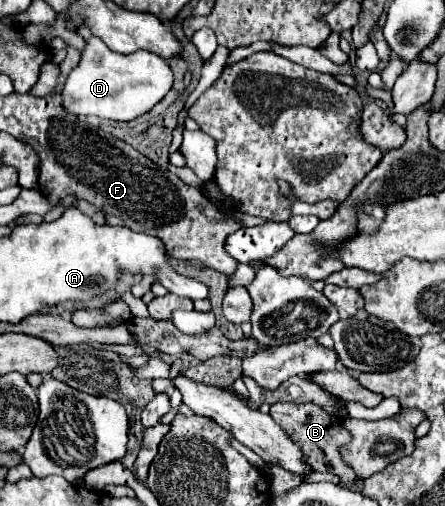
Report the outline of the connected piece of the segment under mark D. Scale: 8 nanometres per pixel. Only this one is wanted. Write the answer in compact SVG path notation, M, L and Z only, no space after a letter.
M90 37L82 51L80 63L70 71L62 91L62 105L74 115L96 115L112 121L132 121L148 113L172 87L172 71L168 63L148 51L118 55L110 51L102 39Z

